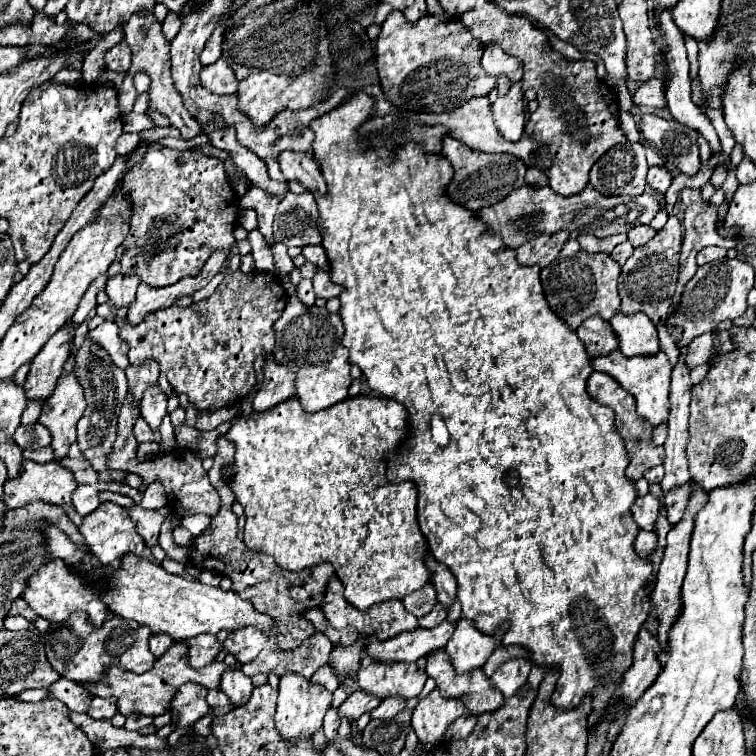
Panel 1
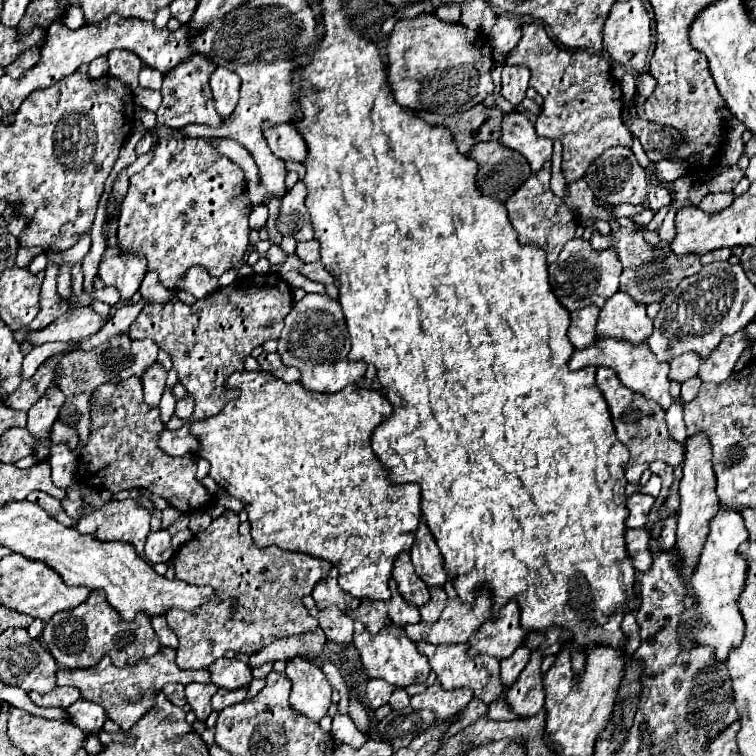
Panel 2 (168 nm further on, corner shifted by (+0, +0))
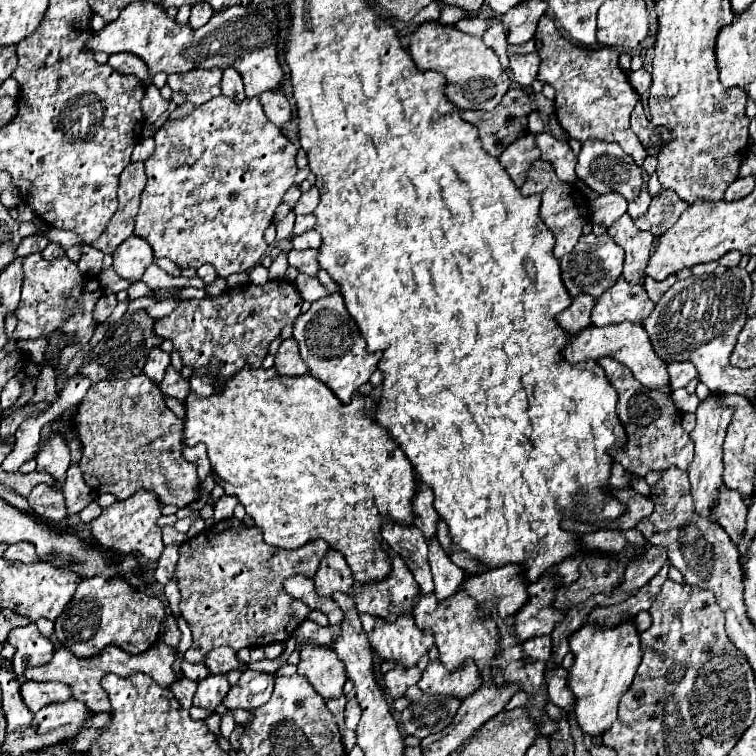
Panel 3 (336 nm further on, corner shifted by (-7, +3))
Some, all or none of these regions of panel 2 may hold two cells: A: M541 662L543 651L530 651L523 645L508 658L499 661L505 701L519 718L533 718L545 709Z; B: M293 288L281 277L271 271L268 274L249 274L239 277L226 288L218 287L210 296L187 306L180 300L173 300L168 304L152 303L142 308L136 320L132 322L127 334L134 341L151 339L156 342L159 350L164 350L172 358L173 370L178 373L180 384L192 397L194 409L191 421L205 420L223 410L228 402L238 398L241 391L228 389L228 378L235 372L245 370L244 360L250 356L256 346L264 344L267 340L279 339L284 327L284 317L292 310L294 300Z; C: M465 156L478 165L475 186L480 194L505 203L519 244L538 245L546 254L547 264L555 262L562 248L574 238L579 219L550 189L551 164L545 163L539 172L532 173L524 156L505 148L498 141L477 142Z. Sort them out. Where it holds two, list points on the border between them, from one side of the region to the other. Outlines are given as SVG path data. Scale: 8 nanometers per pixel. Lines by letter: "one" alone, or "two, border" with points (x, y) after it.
A: two, border (531, 651), (527, 662), (517, 678), (505, 691)
B: one
C: two, border (532, 174), (507, 198), (506, 202)

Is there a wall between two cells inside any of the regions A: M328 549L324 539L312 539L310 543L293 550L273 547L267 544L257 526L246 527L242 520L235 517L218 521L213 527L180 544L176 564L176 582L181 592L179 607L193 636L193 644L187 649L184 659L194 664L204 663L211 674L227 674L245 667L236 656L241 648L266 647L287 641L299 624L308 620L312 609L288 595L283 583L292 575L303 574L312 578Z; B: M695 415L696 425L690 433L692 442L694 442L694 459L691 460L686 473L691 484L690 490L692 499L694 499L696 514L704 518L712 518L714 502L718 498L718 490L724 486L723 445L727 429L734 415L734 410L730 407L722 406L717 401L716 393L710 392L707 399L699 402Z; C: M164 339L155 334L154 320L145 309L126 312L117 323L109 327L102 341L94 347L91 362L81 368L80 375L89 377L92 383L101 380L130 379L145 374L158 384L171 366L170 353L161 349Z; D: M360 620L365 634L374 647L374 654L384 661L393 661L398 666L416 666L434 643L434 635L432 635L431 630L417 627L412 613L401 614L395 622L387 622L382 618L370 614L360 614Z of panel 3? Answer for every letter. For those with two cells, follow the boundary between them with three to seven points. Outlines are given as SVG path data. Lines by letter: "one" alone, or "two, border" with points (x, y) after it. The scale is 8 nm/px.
A: two, border (236, 651), (230, 646), (215, 646), (205, 656), (204, 662)
B: one
C: two, border (160, 346), (155, 346), (148, 353), (144, 360), (142, 373)
D: one

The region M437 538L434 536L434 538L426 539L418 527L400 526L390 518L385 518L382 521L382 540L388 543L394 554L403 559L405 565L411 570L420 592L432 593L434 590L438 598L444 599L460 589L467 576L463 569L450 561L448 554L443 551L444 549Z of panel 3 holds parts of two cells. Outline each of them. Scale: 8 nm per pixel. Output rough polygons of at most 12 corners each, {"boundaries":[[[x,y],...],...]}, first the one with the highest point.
{"boundaries":[[[382,521],[382,540],[432,593],[428,542],[415,526]],[[437,536],[428,560],[438,598],[450,597],[467,576],[454,565]]]}

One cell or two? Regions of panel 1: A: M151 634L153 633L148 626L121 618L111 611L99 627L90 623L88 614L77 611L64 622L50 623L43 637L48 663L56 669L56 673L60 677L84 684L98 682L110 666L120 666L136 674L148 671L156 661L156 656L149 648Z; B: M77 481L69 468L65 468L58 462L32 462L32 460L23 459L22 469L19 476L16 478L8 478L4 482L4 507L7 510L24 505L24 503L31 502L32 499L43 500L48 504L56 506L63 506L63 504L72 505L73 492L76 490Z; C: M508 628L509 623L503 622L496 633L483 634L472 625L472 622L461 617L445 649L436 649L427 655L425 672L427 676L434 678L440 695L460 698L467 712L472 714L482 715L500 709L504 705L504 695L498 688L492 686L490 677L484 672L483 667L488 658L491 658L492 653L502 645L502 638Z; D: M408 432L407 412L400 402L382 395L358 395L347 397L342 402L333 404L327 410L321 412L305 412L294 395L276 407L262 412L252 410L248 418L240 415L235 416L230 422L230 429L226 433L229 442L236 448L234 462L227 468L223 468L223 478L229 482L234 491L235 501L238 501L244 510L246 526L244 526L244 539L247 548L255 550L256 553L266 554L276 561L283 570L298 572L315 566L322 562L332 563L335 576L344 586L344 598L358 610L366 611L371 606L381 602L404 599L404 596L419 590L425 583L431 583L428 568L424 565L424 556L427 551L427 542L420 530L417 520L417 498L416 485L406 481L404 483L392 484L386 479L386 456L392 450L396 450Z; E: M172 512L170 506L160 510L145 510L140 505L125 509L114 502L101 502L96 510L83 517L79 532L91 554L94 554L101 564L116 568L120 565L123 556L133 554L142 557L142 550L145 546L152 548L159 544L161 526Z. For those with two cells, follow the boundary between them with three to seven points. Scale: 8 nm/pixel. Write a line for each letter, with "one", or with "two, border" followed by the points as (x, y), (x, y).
A: one
B: one
C: two, border (445, 648), (451, 664), (458, 673), (473, 669), (476, 666), (482, 667)
D: one
E: two, border (127, 509), (127, 513), (135, 523), (135, 530), (145, 545)

